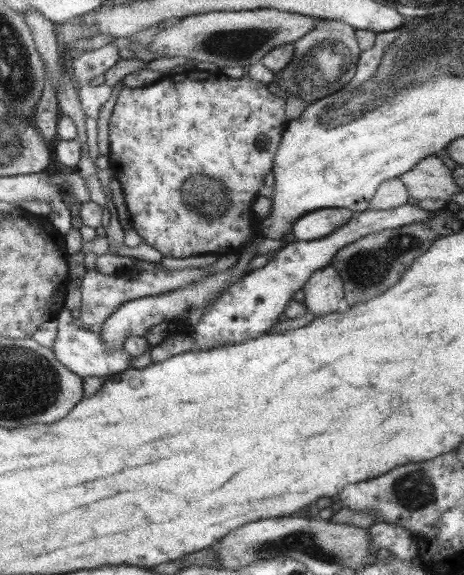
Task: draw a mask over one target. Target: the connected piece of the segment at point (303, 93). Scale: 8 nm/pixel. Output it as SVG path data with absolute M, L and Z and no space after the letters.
M319 19L317 26L295 43L295 55L289 65L275 73L281 91L299 94L309 105L341 90L354 76L362 53L355 31L356 28L339 20Z

